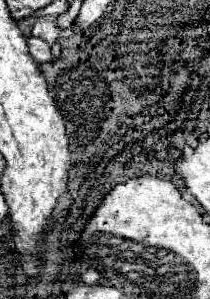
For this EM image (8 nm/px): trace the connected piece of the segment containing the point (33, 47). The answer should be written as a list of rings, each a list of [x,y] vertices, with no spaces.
[[[29,36],[29,38],[27,38],[27,46],[29,46],[29,54],[33,56],[35,62],[41,64],[41,62],[53,60],[53,58],[51,58],[51,48],[49,48],[49,44],[45,44],[41,38]]]

